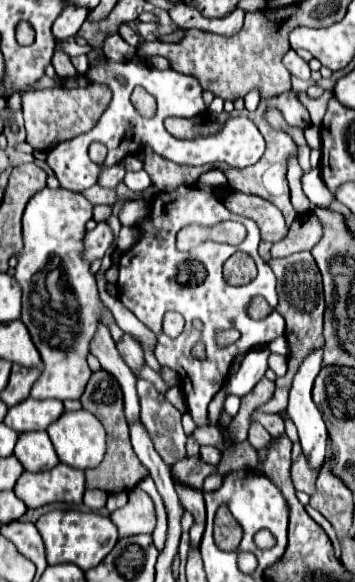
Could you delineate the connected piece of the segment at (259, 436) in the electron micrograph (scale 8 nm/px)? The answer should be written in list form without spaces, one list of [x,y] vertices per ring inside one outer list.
[[[253,423],[253,425],[251,425],[251,429],[249,429],[249,443],[251,443],[257,451],[261,451],[261,449],[269,443],[269,439],[271,439],[271,435],[269,435],[259,423]]]

